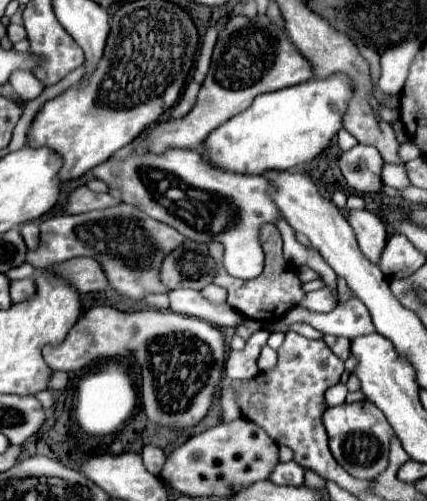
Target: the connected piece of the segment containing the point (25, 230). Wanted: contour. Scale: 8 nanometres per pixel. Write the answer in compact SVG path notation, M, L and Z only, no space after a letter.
M27 222L27 224L23 224L23 226L19 228L19 232L23 234L23 240L25 240L25 244L27 244L29 250L39 246L39 226L37 226L37 222Z

